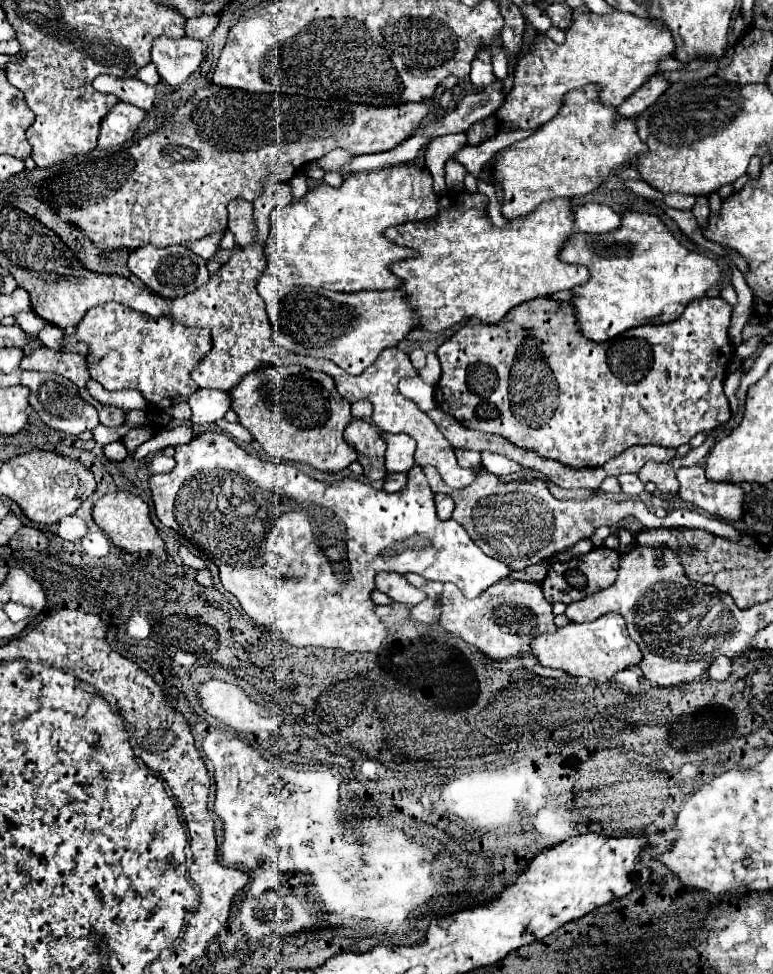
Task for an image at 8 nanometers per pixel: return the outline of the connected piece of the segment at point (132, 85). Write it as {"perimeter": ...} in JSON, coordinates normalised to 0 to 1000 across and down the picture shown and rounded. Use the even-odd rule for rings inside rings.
{"perimeter":[[[128,77],[120,83],[120,89],[128,95],[144,95],[149,98],[154,104],[175,108],[180,112],[195,112],[198,110],[198,102],[201,102],[201,91],[195,87],[182,85],[177,79],[169,81],[154,81],[154,79],[144,79],[144,77]]]}

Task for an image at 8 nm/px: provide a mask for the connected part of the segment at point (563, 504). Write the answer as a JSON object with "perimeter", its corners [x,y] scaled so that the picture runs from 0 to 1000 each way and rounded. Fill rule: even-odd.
{"perimeter":[[[622,477],[612,479],[617,492],[614,496],[609,496],[607,500],[599,502],[581,502],[568,484],[563,484],[563,479],[547,479],[547,486],[555,494],[555,500],[560,506],[578,506],[586,510],[589,514],[589,525],[586,525],[586,533],[602,541],[602,545],[609,549],[609,553],[614,555],[614,560],[633,572],[656,578],[658,584],[664,586],[674,586],[684,580],[700,578],[708,572],[713,572],[721,566],[731,566],[736,562],[741,562],[746,555],[752,553],[762,553],[767,549],[767,545],[777,539],[785,541],[796,541],[801,535],[805,535],[811,529],[821,529],[829,539],[834,542],[890,542],[890,543],[912,543],[917,547],[925,547],[930,551],[938,551],[943,555],[956,555],[959,547],[946,539],[938,537],[930,531],[920,531],[902,524],[878,523],[865,526],[860,531],[853,532],[842,527],[832,514],[806,514],[796,516],[790,514],[785,508],[770,508],[765,512],[754,512],[754,514],[723,514],[713,508],[713,504],[708,502],[708,498],[702,494],[679,494],[679,508],[661,506],[661,496],[646,494],[640,488],[630,486]],[[633,494],[633,496],[646,496],[646,502],[651,504],[651,510],[646,510],[648,506],[643,504],[640,510],[638,508],[625,508],[620,514],[620,496]]]}

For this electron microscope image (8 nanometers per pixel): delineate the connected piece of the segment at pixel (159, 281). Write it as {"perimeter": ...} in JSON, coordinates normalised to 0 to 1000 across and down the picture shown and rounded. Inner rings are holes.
{"perimeter":[[[221,252],[221,254],[182,254],[180,258],[169,258],[164,266],[167,278],[185,289],[190,297],[198,301],[216,305],[216,307],[229,307],[237,305],[252,297],[257,297],[263,291],[270,286],[270,278],[265,274],[265,266],[257,266],[257,262],[247,262],[237,252]]]}

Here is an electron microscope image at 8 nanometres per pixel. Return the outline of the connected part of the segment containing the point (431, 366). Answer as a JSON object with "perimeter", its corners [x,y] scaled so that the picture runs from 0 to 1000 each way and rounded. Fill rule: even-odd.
{"perimeter":[[[563,362],[552,364],[552,375],[550,375],[550,379],[542,381],[542,387],[555,395],[565,395],[568,387],[571,387],[571,375],[568,375],[568,369]]]}

